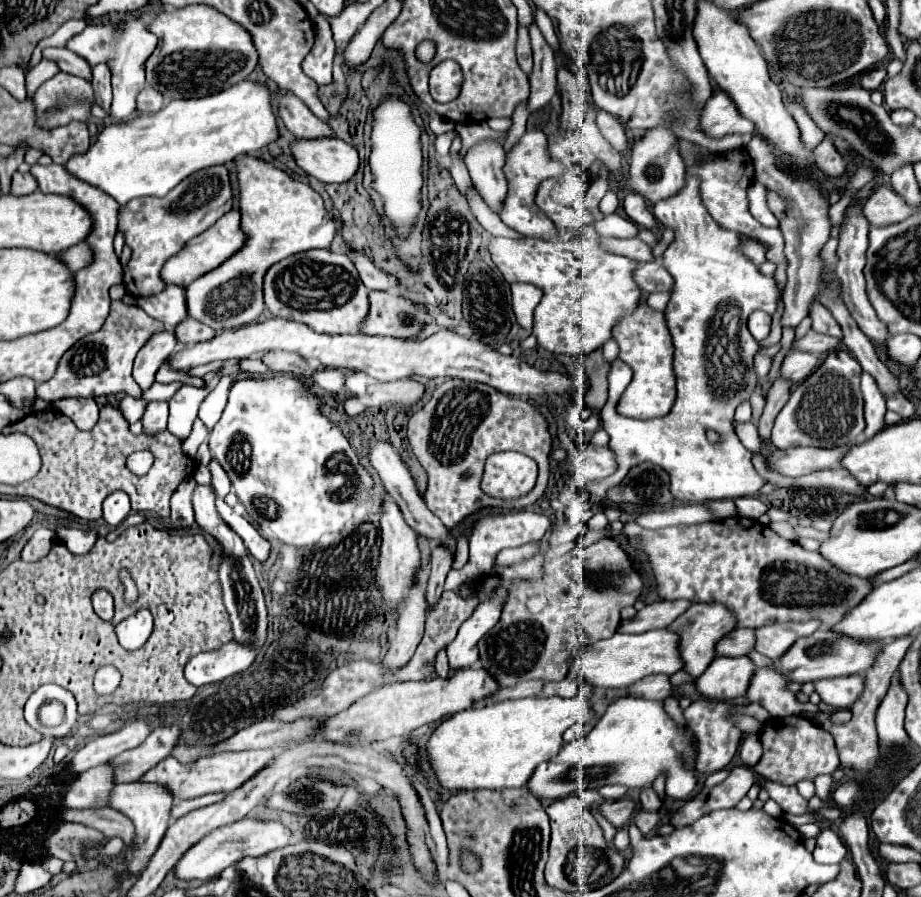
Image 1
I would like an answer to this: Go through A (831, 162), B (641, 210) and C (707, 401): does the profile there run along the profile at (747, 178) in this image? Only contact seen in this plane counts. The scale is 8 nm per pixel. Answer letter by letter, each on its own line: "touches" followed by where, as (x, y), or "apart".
A: apart
B: apart
C: touches (707, 209)

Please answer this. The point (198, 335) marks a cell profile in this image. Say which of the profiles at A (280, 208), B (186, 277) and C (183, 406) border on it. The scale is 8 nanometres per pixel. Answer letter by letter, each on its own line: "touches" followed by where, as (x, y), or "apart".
A: touches (203, 323)
B: apart
C: apart

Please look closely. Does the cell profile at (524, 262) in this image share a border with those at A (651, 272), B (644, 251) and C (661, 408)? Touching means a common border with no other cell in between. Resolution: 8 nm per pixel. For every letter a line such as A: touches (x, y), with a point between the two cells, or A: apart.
A: touches (634, 281)
B: touches (619, 254)
C: touches (622, 315)

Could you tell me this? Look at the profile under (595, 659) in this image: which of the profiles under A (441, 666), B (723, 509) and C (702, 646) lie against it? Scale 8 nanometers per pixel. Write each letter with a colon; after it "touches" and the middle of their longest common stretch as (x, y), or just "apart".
A: apart
B: apart
C: touches (678, 646)

